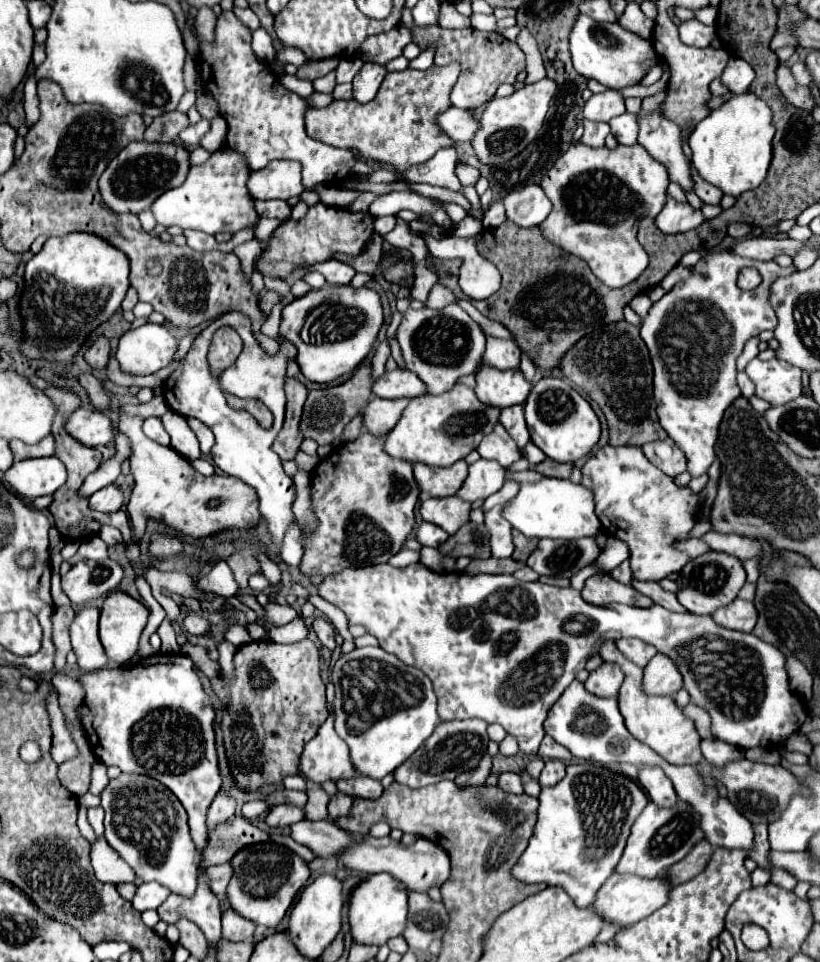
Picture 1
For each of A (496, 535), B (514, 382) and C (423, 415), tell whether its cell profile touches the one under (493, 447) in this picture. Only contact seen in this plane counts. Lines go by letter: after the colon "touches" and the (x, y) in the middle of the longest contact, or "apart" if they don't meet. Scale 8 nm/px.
A: apart
B: apart
C: touches (487, 434)

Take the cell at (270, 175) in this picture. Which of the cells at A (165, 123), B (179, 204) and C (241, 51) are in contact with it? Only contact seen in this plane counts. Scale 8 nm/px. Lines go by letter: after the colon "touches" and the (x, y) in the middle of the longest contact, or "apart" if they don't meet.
A: apart
B: touches (247, 188)
C: touches (287, 160)

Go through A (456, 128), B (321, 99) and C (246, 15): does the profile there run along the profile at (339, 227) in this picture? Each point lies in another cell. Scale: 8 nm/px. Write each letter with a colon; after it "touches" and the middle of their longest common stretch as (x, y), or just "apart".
A: apart
B: apart
C: apart

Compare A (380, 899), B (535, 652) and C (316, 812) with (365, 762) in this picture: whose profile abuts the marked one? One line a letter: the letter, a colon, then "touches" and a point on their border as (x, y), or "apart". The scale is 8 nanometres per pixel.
A: apart
B: touches (420, 670)
C: apart

